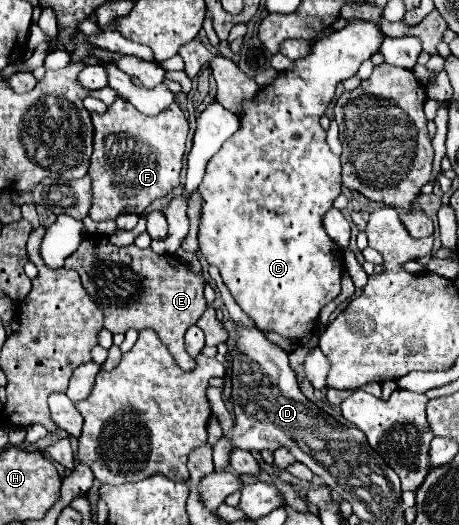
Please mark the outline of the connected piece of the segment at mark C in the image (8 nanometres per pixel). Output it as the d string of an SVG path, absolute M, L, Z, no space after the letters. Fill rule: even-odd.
M363 20L349 22L343 30L317 38L305 58L295 60L291 70L279 72L253 100L241 104L237 110L239 130L207 162L203 182L197 186L201 196L199 250L209 264L219 268L235 302L263 332L277 332L291 340L311 334L319 310L341 292L343 250L335 248L335 242L323 228L325 212L341 194L341 162L329 150L319 118L327 112L337 84L355 76L361 62L371 58L381 42L383 34L377 24Z

